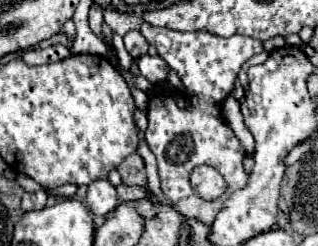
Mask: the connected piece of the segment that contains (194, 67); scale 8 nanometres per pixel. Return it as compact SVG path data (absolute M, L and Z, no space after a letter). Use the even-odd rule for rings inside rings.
M149 23L141 25L141 33L151 45L157 47L159 57L167 61L167 65L179 75L179 79L185 85L183 91L183 97L187 101L185 109L177 105L177 99L173 95L167 93L149 95L147 105L149 127L145 131L145 139L159 163L161 191L175 203L175 211L179 211L181 215L193 217L203 223L211 223L215 221L215 213L223 209L223 201L231 193L235 193L235 189L243 189L245 185L243 159L247 151L243 149L231 127L225 123L221 105L233 91L241 65L253 55L263 53L263 43L243 35L233 35L225 39L207 31L181 33L163 27L153 27ZM197 165L211 165L217 171L221 171L227 183L227 191L219 199L203 201L193 193L189 175Z

